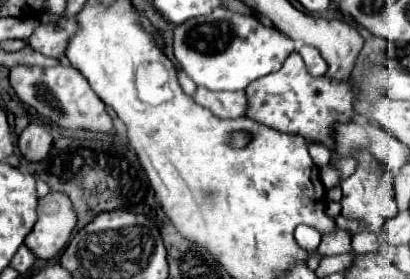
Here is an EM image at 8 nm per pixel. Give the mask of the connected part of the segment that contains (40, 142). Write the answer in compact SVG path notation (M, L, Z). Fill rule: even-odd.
M35 121L35 123L29 123L23 133L19 135L19 149L21 153L29 159L29 161L41 161L47 157L49 149L51 149L51 133L49 129Z

